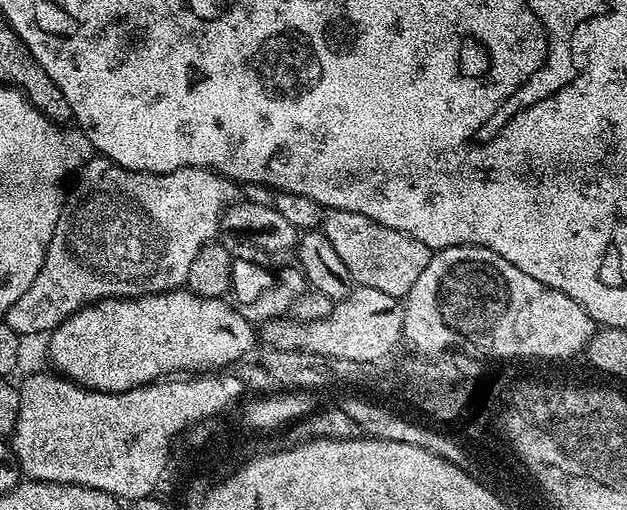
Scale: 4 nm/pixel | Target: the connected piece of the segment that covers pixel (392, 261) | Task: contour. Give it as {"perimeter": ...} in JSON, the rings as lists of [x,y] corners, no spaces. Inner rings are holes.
{"perimeter":[[[326,210],[323,230],[335,253],[339,253],[339,261],[347,265],[347,273],[351,273],[356,286],[379,289],[379,293],[387,293],[399,300],[404,300],[405,294],[411,285],[415,285],[419,273],[427,269],[433,256],[433,251],[423,245],[423,241],[411,237],[406,231],[379,225],[379,221],[363,217],[363,213]]]}

